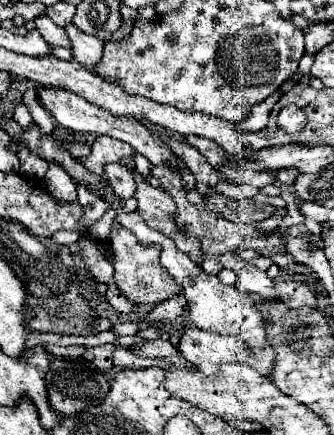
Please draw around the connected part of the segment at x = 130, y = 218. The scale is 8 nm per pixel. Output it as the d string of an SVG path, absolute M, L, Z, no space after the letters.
M118 213L116 217L126 229L132 229L132 233L136 233L136 237L140 239L140 243L146 243L146 245L160 245L162 253L160 253L160 263L162 267L184 287L184 297L188 299L190 303L190 309L188 309L188 315L190 315L190 321L196 325L196 327L202 327L202 329L212 329L216 333L222 333L222 335L234 335L240 339L240 343L250 349L250 355L252 357L244 357L242 361L248 363L248 365L254 365L254 369L264 375L264 377L270 377L272 375L272 369L274 369L274 361L276 361L276 353L274 351L266 351L270 347L270 343L266 341L266 325L264 325L264 319L260 315L260 311L254 307L254 299L248 295L248 293L242 293L240 289L236 287L228 287L228 285L222 285L218 277L212 277L212 275L206 275L202 273L202 269L190 259L186 257L184 253L180 253L174 245L172 239L168 239L166 235L150 229L148 225L144 225L144 219L138 215L138 213Z

